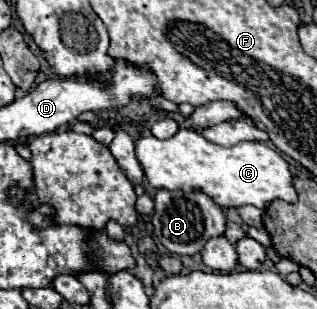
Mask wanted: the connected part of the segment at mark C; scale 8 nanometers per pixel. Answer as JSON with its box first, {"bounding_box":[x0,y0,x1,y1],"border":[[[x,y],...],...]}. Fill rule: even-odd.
{"bounding_box":[136,128,298,210],"border":[[[180,128],[168,140],[158,140],[154,136],[140,138],[136,142],[136,156],[138,156],[138,162],[144,168],[144,174],[146,174],[148,182],[154,188],[168,188],[168,190],[178,190],[180,188],[184,192],[202,190],[204,194],[208,194],[222,208],[230,208],[230,206],[240,208],[240,206],[252,204],[260,210],[264,210],[266,206],[270,206],[272,200],[286,200],[286,202],[298,200],[298,192],[294,188],[294,176],[290,172],[290,164],[286,162],[286,158],[276,148],[270,148],[266,142],[240,142],[236,146],[226,148],[226,146],[208,142],[204,136],[200,136],[194,130]]]}

